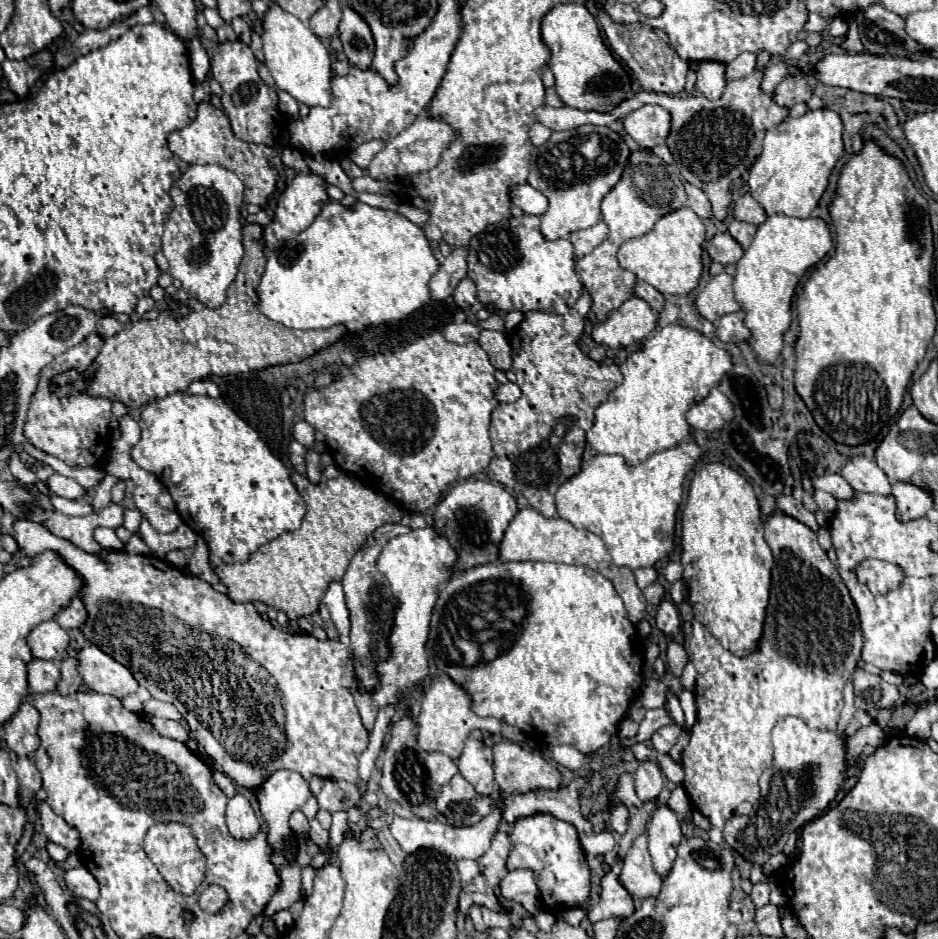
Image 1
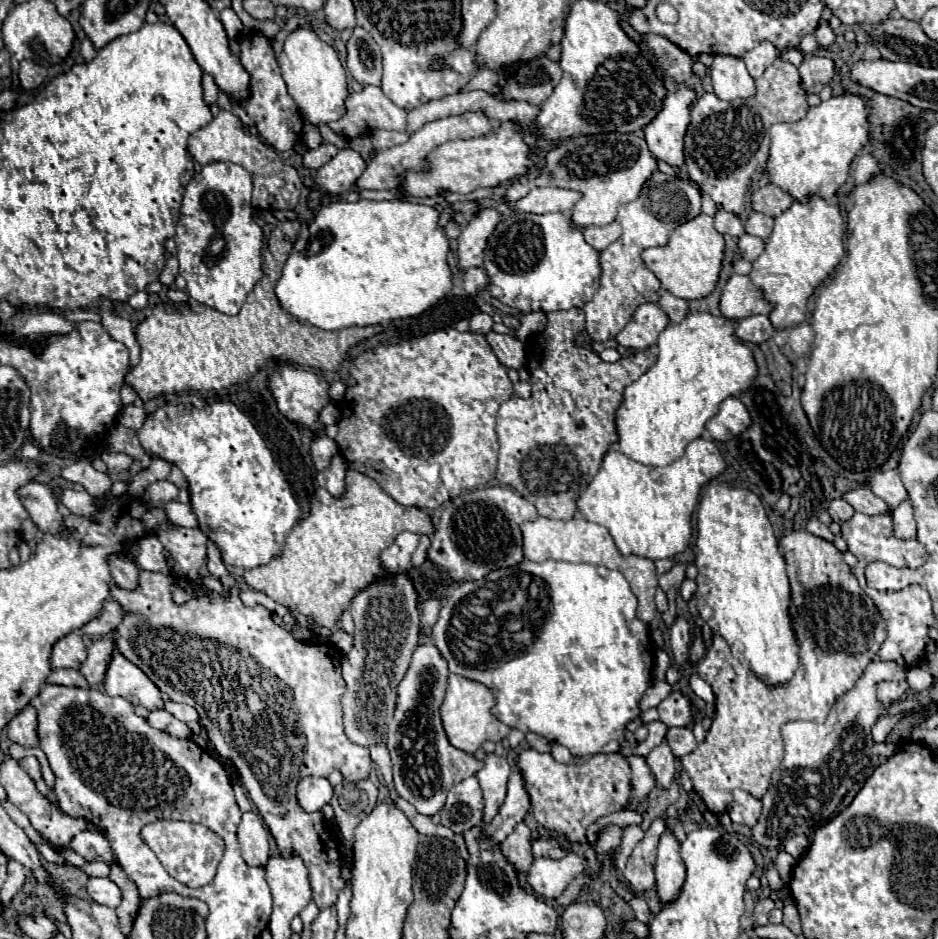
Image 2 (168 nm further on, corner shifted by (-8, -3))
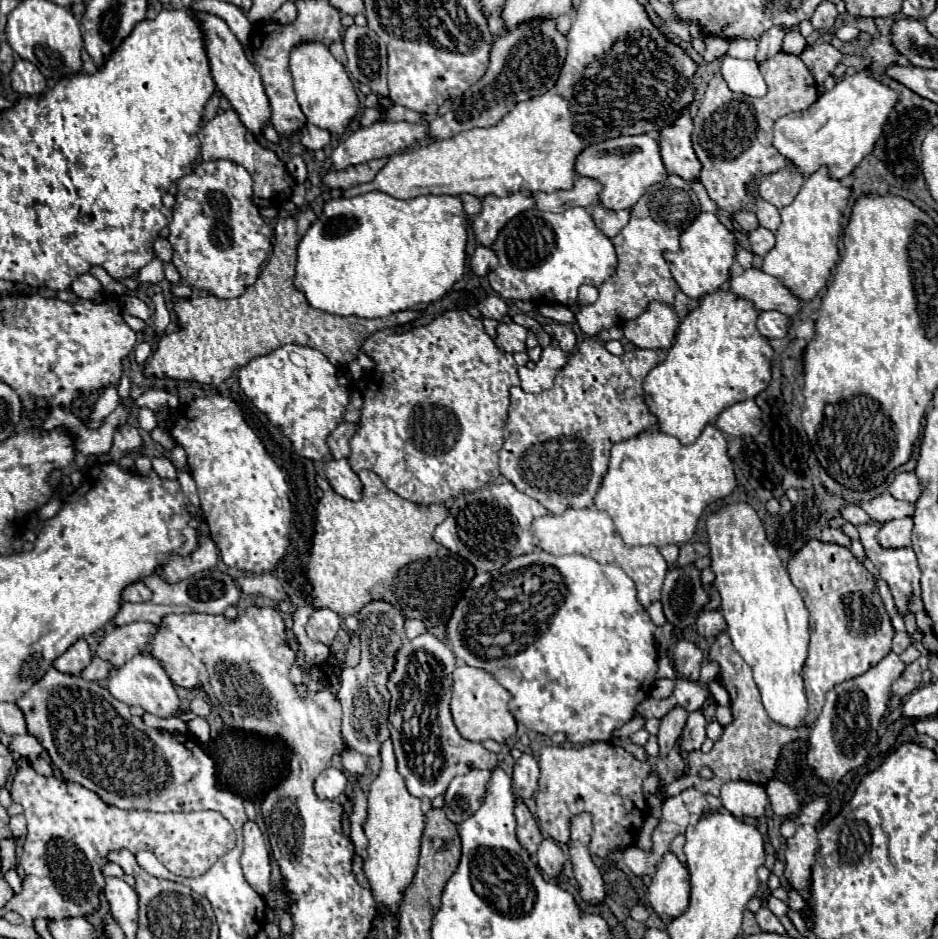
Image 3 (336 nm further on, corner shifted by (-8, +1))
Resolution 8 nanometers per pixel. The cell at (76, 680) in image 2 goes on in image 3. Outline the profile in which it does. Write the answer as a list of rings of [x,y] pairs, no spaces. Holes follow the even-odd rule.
[[[92,657],[92,663],[80,673],[82,679],[86,681],[104,681],[110,675],[112,665],[108,665],[108,661],[100,661],[98,657]]]

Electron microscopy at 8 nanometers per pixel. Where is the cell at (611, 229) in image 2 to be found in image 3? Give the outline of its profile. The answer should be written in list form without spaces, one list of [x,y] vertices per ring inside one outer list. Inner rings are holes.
[[[594,203],[590,207],[590,215],[592,215],[596,227],[606,237],[610,237],[610,239],[616,237],[622,231],[622,227],[628,223],[628,219],[630,219],[630,213],[628,211],[608,211],[600,203]]]

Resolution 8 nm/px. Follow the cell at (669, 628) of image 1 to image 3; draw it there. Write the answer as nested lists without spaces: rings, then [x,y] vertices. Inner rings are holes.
[[[686,639],[676,641],[676,645],[674,645],[674,667],[682,677],[686,677],[690,681],[698,681],[702,659],[704,659],[702,651],[692,641],[686,641]]]

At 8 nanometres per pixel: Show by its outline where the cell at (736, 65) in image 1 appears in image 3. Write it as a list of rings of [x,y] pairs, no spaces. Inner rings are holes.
[[[772,27],[768,29],[760,41],[758,41],[758,51],[756,51],[756,63],[764,63],[766,59],[774,57],[782,49],[782,39],[784,39],[784,29]]]

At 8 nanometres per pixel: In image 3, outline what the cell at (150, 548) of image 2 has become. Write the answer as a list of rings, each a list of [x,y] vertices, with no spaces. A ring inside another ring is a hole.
[[[159,568],[154,574],[143,579],[145,585],[150,588],[154,597],[152,601],[146,603],[122,603],[120,611],[112,619],[116,627],[132,623],[132,621],[148,621],[158,625],[160,619],[168,613],[224,613],[228,605],[236,605],[240,597],[240,589],[236,581],[222,571],[200,571],[188,579],[176,581],[176,583],[166,583],[162,577],[163,570]]]

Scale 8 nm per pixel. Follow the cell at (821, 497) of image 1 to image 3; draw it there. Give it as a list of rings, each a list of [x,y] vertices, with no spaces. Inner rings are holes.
[[[848,503],[846,507],[842,507],[840,509],[840,517],[842,519],[846,519],[846,521],[850,521],[852,525],[860,525],[860,523],[864,523],[864,521],[870,521],[870,517],[860,509],[860,505],[856,505],[856,503]]]

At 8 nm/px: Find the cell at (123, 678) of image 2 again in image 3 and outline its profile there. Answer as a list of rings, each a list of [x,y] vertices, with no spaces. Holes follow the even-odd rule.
[[[136,655],[128,663],[124,663],[120,669],[116,669],[108,677],[108,691],[118,699],[124,701],[126,705],[138,705],[148,713],[154,713],[158,717],[170,717],[178,713],[180,699],[176,695],[176,687],[164,673],[164,667],[150,655]]]

